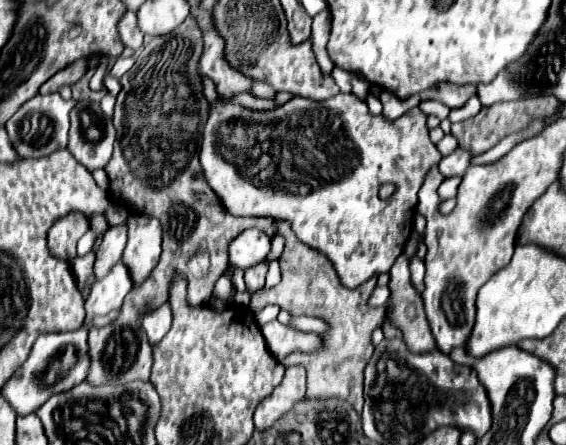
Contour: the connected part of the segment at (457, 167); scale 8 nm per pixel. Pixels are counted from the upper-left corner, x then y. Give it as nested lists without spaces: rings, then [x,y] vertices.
[[[457,148],[455,152],[451,152],[449,156],[443,156],[439,162],[439,172],[449,178],[449,176],[463,176],[467,166],[469,166],[471,154],[467,150]]]

